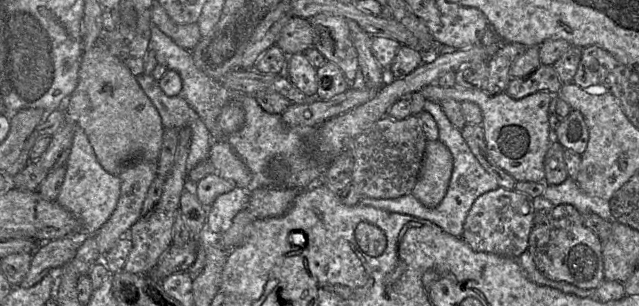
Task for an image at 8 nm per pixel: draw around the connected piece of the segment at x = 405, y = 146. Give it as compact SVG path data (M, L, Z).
M384 116L358 135L350 144L353 153L353 180L363 197L376 199L395 199L412 193L421 170L427 139L418 116L405 119L391 119Z

